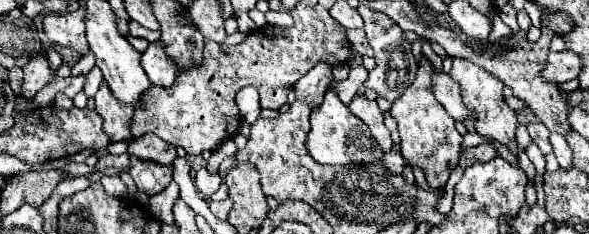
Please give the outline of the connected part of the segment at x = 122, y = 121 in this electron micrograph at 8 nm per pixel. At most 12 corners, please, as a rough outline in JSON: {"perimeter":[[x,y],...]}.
{"perimeter":[[101,82],[95,104],[111,140],[131,140],[131,106]]}

